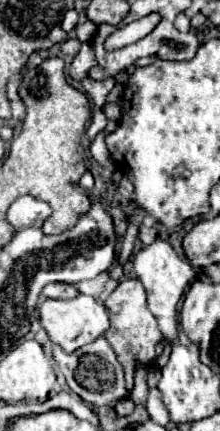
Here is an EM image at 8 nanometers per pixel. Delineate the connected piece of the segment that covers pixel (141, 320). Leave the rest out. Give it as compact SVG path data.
M124 280L118 284L118 288L104 300L104 306L110 314L110 328L104 334L112 350L116 352L116 358L120 360L124 374L126 374L126 388L132 390L134 386L134 372L138 368L150 368L156 360L156 344L162 342L162 332L158 330L156 318L146 308L146 290L140 284L140 280Z

